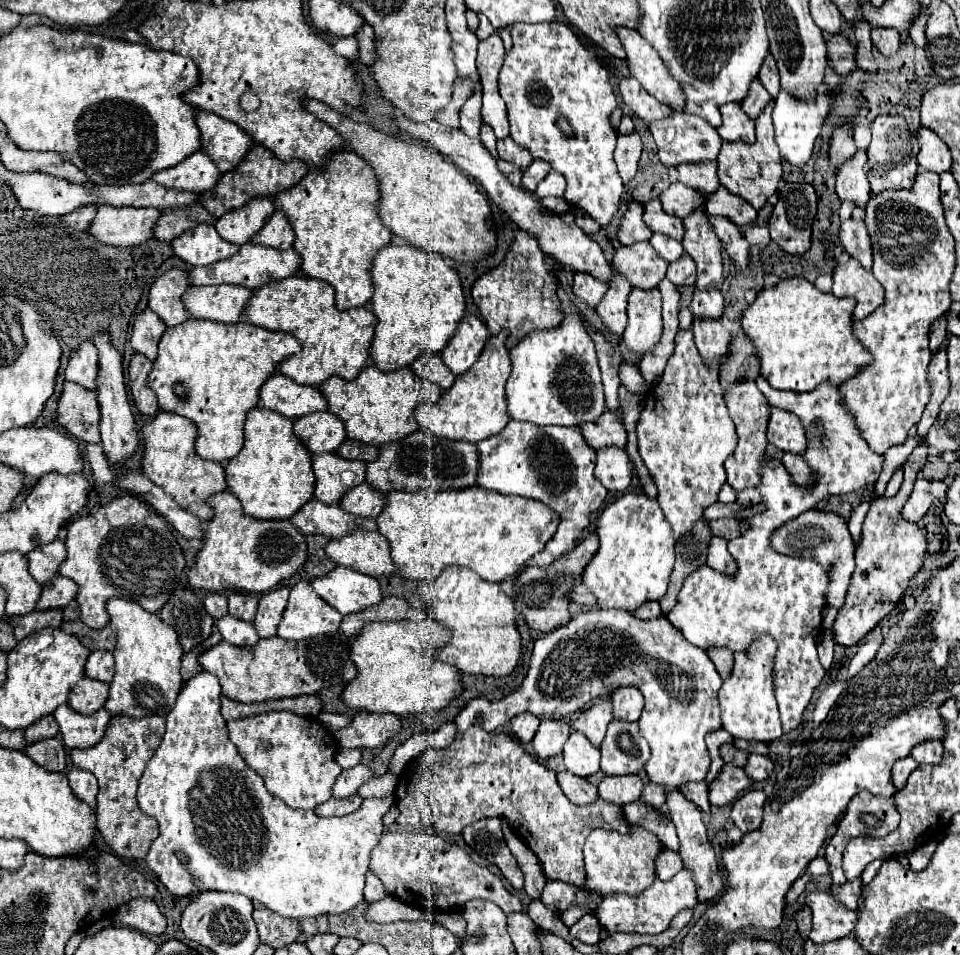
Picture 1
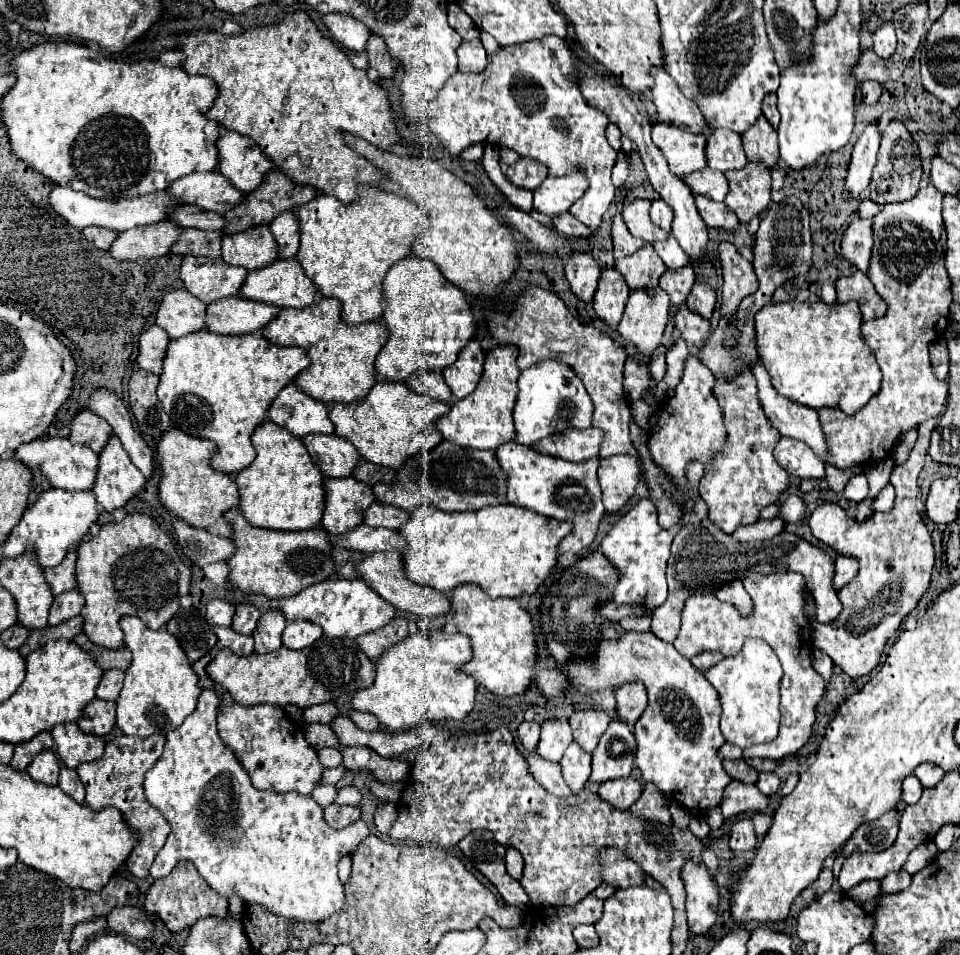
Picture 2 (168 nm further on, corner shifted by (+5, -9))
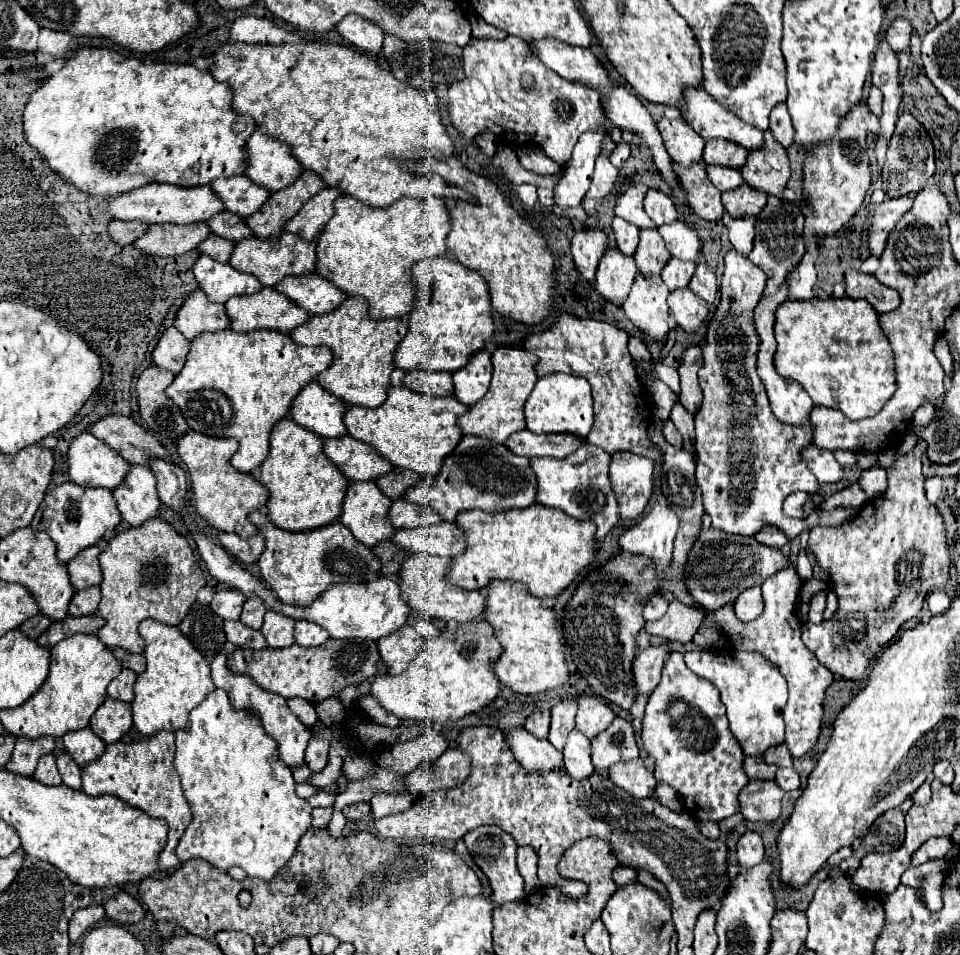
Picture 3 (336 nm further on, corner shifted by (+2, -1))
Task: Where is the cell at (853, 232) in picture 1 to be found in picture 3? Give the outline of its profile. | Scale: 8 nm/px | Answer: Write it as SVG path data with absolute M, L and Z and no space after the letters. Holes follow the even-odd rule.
M914 195L886 199L882 205L876 207L874 217L872 217L872 227L868 233L872 255L878 255L878 257L882 255L884 243L888 241L888 235L892 233L896 223L902 219L902 215L912 209L912 199L914 199Z

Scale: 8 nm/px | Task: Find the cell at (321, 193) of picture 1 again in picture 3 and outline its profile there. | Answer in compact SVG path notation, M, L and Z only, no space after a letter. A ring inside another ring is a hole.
M342 195L334 203L334 217L330 219L328 227L318 237L318 265L316 273L330 283L334 283L340 291L346 291L350 297L364 297L370 305L370 317L376 319L392 319L392 317L406 317L410 315L416 299L416 285L412 281L410 269L414 263L442 257L446 255L446 237L450 233L450 215L444 199L426 197L426 199L408 199L402 197L390 207L374 209L370 205L360 203L354 197Z

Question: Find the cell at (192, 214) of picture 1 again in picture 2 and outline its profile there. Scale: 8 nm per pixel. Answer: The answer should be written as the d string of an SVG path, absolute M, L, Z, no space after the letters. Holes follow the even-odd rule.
M181 229L177 243L173 243L171 253L177 255L205 255L219 257L221 255L221 231L201 231L201 229Z

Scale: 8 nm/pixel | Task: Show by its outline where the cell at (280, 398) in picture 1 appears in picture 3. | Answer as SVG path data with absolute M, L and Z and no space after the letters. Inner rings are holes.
M310 383L294 399L290 415L298 425L314 431L316 435L324 439L334 439L348 433L344 425L346 411L348 405L342 399L328 393L318 383Z

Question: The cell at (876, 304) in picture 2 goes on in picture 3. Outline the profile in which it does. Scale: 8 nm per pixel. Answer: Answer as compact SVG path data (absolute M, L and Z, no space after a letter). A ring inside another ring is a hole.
M860 271L846 273L846 295L852 299L866 299L878 313L890 313L900 305L900 295L882 285L874 275Z

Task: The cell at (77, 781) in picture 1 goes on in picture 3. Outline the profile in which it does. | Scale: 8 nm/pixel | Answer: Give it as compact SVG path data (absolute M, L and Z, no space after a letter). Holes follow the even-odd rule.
M60 753L56 757L56 763L58 763L58 771L62 775L64 785L68 785L72 789L80 789L80 785L82 785L82 781L80 781L80 767L66 753Z

